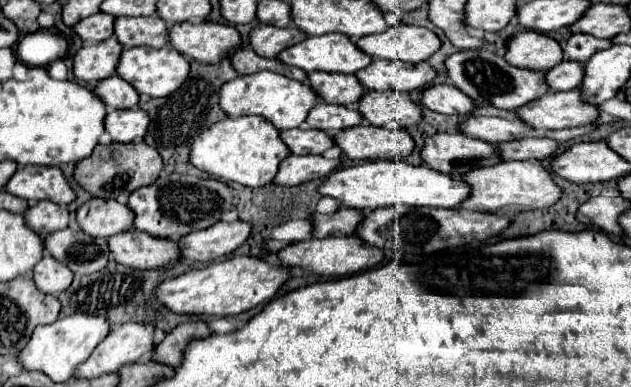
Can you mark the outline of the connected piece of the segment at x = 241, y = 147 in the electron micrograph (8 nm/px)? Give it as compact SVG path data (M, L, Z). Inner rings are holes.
M227 117L203 129L191 143L189 163L209 177L245 187L261 187L273 181L279 163L289 155L287 145L279 137L279 129L263 117Z

